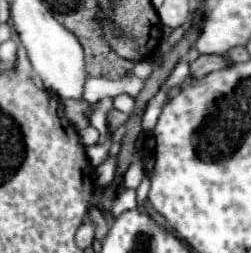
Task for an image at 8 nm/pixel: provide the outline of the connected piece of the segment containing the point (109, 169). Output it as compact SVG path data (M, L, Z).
M108 156L98 168L96 168L96 176L98 176L98 184L102 186L110 186L116 174L116 160L112 156Z

